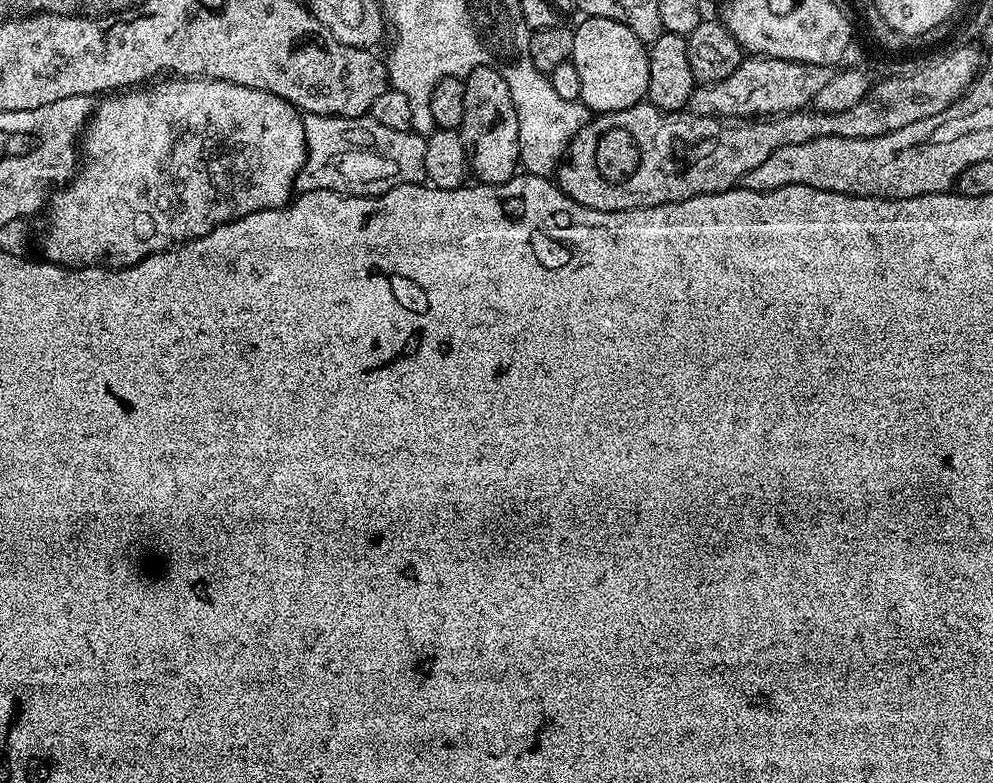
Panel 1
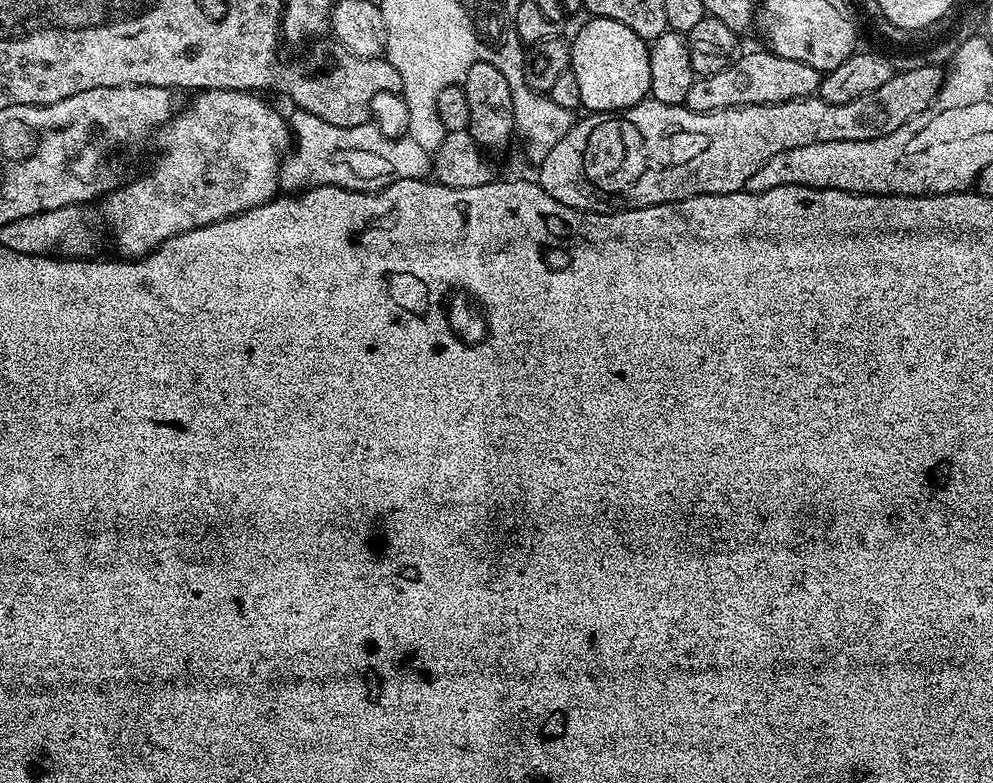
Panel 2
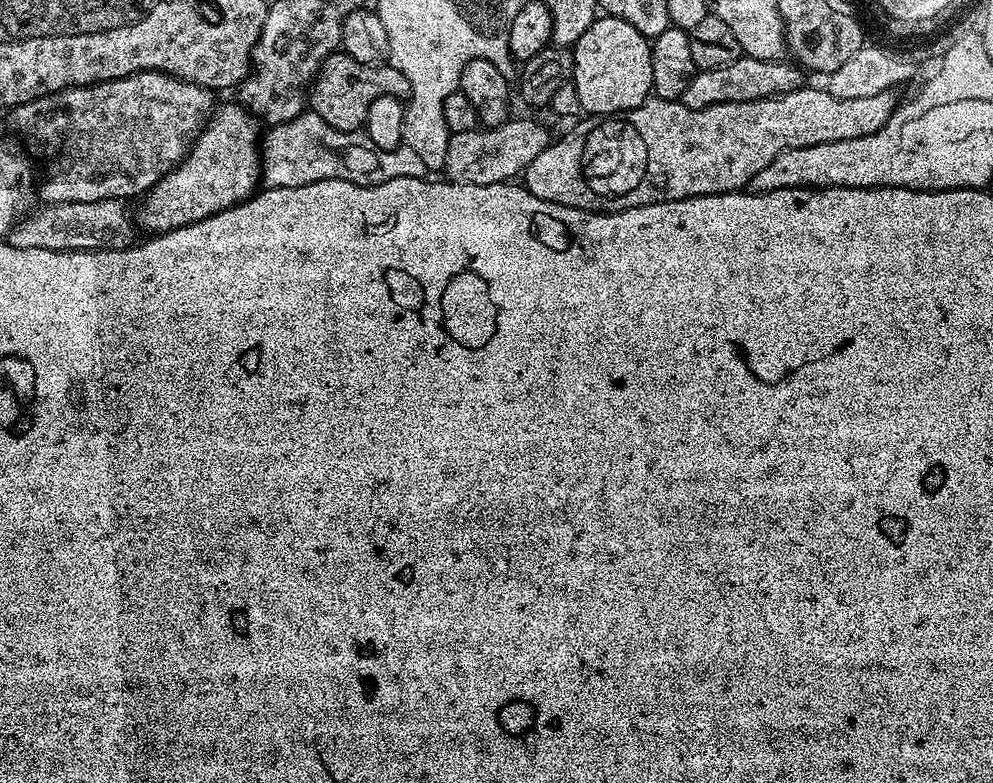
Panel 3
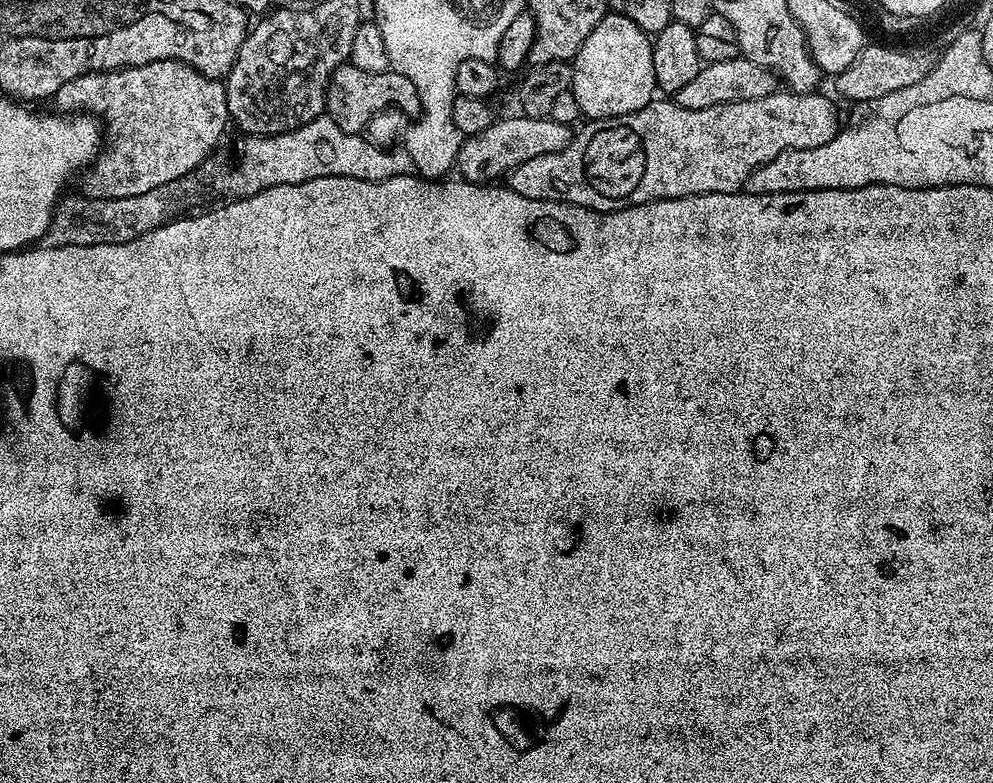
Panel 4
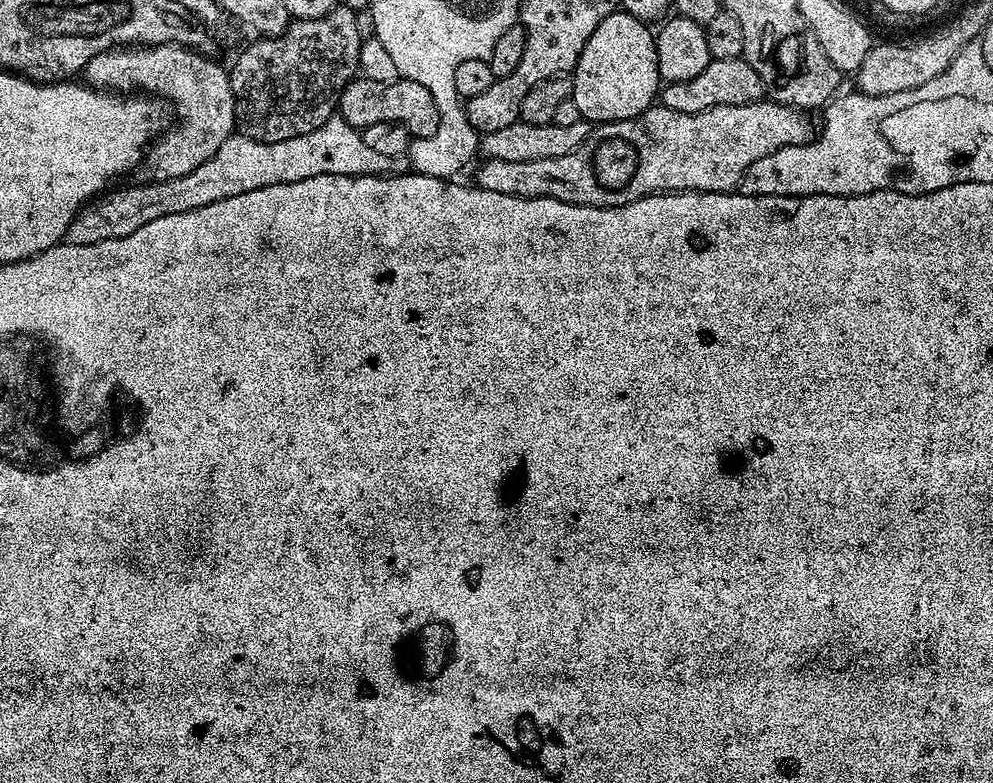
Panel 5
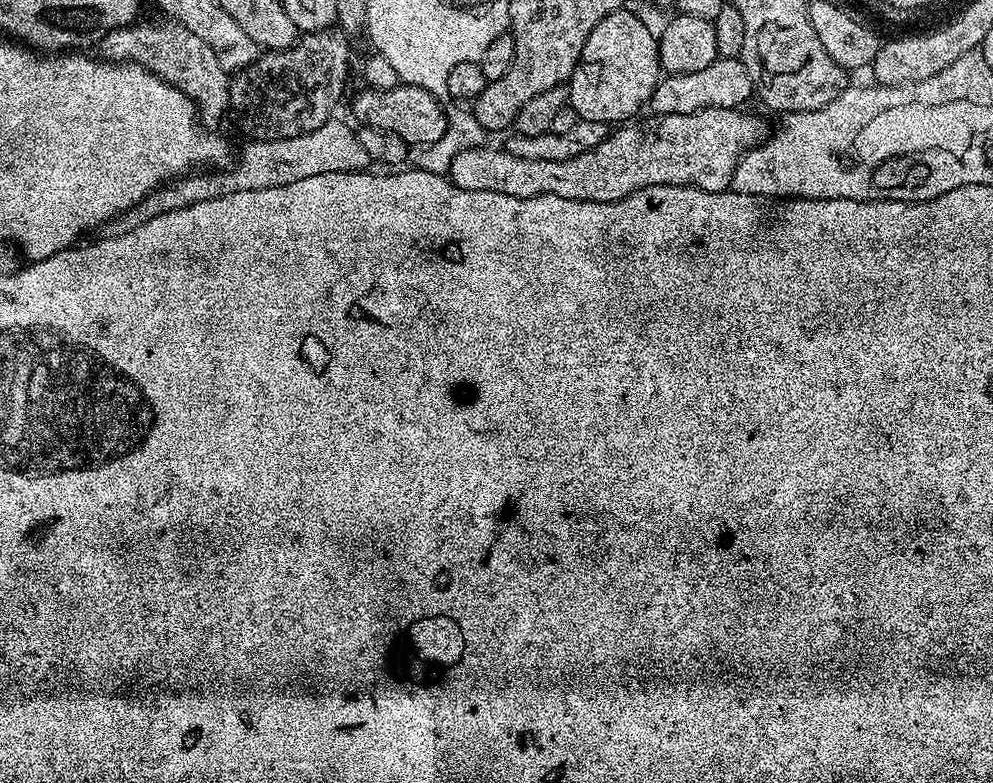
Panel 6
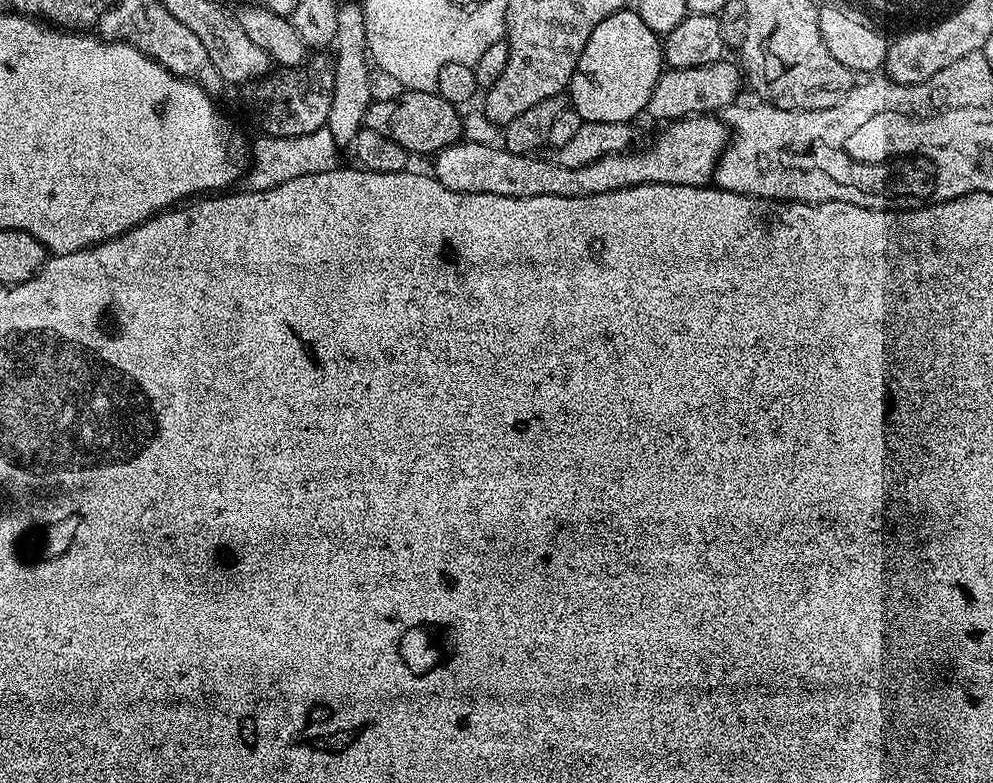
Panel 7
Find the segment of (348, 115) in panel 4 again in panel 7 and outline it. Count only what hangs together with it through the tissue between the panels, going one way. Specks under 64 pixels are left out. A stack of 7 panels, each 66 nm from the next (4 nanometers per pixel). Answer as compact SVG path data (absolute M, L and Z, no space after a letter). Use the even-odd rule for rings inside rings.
M405 90L399 100L372 100L365 112L363 127L382 134L382 138L398 142L398 146L402 146L410 154L435 154L461 139L460 116L456 112L459 112L457 105L446 102L446 98L436 92Z

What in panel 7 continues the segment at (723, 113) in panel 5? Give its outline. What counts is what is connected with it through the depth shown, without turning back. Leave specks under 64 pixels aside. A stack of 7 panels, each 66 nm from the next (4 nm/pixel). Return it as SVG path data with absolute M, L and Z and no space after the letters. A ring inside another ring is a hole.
M705 114L674 120L661 128L664 129L657 134L656 141L649 148L637 147L635 150L619 152L581 168L567 168L551 159L543 160L540 154L519 156L503 146L491 148L488 144L465 139L435 153L433 160L436 161L430 172L438 182L442 182L442 186L446 186L446 190L458 190L466 194L498 194L506 198L589 196L606 194L619 188L633 188L639 184L705 187L715 177L716 164L729 142L728 125L715 115Z

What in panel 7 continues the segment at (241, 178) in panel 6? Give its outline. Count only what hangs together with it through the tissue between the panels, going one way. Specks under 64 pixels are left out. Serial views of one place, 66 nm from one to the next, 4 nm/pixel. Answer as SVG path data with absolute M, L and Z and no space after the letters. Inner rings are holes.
M326 126L314 130L310 134L297 136L257 135L255 144L250 148L250 167L246 173L247 191L261 192L274 186L282 186L282 182L290 182L290 178L303 176L323 176L326 170L337 167L341 149L337 147L331 131Z

